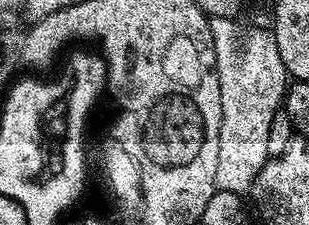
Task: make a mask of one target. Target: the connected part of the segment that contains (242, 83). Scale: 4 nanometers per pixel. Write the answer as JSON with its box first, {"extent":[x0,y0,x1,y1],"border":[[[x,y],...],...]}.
{"extent":[210,16,290,197],"border":[[[214,16],[211,17],[210,23],[216,47],[216,73],[222,90],[222,130],[218,134],[216,187],[219,191],[233,192],[243,197],[251,193],[255,178],[270,159],[266,150],[266,141],[270,139],[270,122],[274,122],[274,114],[281,111],[290,77],[282,62],[282,54],[278,54],[278,42],[267,27],[252,28],[249,32],[243,32],[231,16]]]}

